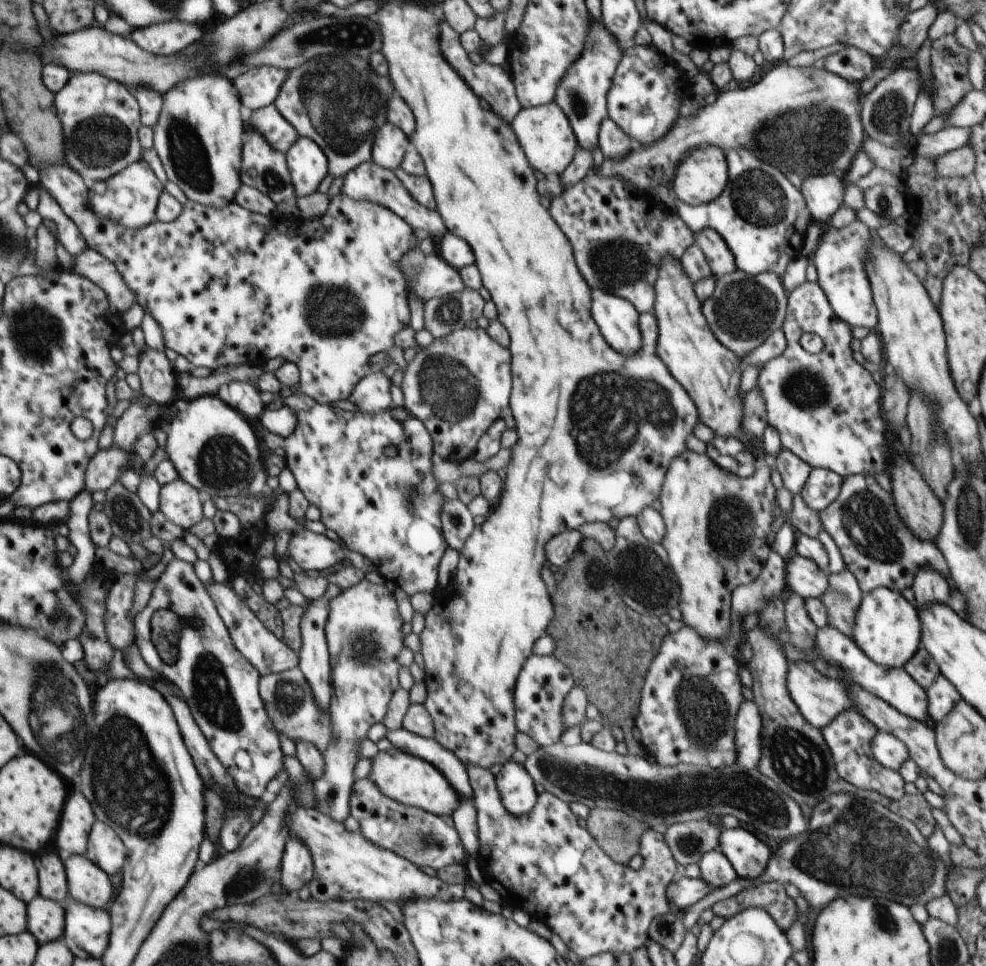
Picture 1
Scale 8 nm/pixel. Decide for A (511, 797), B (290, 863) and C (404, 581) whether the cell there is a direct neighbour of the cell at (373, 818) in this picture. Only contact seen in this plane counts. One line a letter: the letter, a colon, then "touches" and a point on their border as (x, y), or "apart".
A: apart
B: apart
C: apart

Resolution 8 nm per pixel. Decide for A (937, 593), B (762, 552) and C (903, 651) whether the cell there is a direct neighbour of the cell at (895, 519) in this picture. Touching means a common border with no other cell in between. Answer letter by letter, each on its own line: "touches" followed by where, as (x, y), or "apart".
A: touches (938, 574)
B: apart
C: touches (883, 587)

